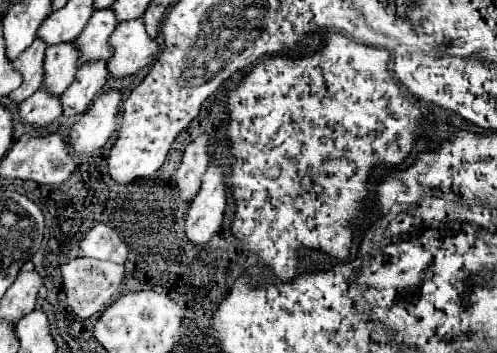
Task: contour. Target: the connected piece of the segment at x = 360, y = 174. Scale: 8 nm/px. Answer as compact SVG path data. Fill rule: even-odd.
M330 32L324 40L324 46L312 56L306 56L306 58L300 58L300 60L268 58L268 60L260 62L242 80L242 84L234 92L230 92L230 96L228 96L230 156L236 158L234 170L232 170L232 194L236 198L236 216L234 216L234 222L232 222L232 230L234 230L234 236L240 238L242 244L246 244L248 250L258 252L262 262L268 264L274 270L274 274L282 280L290 280L296 274L296 258L300 256L298 254L300 248L316 248L316 250L322 250L322 252L326 252L326 254L330 254L338 260L344 260L348 256L350 242L352 242L352 232L354 232L352 220L358 216L358 212L366 210L364 200L368 198L366 178L368 178L370 166L374 166L374 164L388 164L388 166L400 164L402 158L406 158L410 154L412 142L420 134L418 124L420 124L422 112L414 104L408 102L404 92L400 92L400 88L396 86L396 82L394 82L394 78L388 70L388 62L390 62L390 52L388 50L364 46L364 44L358 44L358 42L350 40L344 34ZM316 186L322 188L322 196L312 194L312 188L316 188Z

